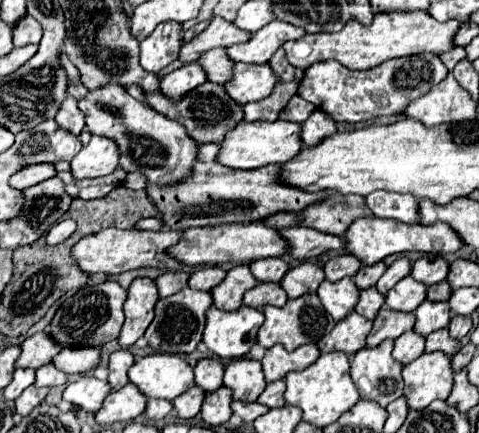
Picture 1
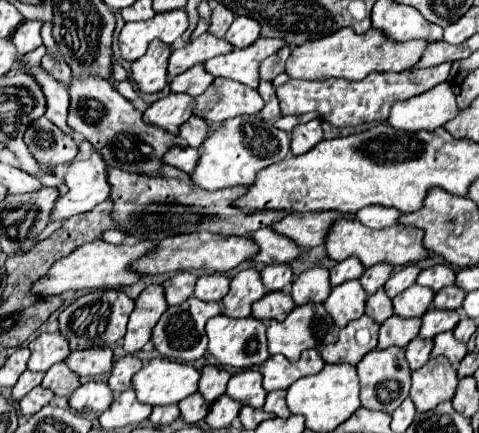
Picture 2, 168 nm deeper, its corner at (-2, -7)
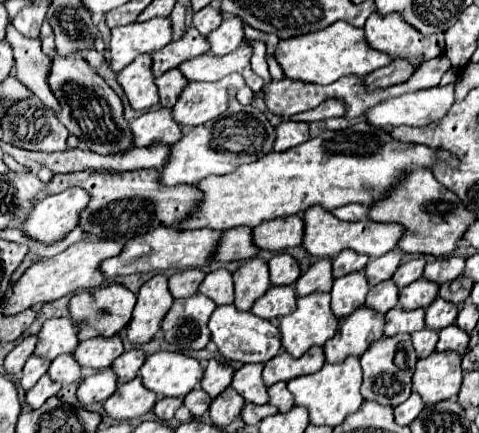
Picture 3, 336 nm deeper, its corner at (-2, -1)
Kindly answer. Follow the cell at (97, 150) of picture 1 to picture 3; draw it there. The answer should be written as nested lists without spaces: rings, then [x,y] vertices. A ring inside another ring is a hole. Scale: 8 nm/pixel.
[[[70,186],[60,194],[46,196],[28,216],[24,232],[46,244],[58,242],[78,224],[80,212],[88,202],[90,194],[80,186]]]

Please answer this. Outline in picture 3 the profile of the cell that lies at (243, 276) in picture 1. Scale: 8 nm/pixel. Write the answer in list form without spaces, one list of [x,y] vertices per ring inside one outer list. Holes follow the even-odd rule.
[[[260,256],[244,260],[234,272],[234,306],[238,310],[250,310],[254,300],[258,300],[268,288],[268,264]]]

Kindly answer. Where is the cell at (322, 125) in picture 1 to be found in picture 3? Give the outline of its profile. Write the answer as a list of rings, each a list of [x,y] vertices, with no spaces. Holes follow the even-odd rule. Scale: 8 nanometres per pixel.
[[[282,122],[276,128],[276,132],[278,132],[276,142],[274,142],[274,150],[276,152],[284,152],[288,148],[304,144],[310,138],[308,122]]]

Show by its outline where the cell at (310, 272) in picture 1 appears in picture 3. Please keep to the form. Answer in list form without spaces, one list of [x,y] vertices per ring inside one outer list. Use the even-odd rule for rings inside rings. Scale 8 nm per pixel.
[[[322,258],[314,262],[294,284],[298,296],[308,296],[312,292],[330,292],[332,288],[332,260]]]

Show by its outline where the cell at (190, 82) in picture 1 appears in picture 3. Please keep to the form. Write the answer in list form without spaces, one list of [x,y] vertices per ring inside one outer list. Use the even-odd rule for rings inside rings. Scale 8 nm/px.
[[[160,108],[156,112],[146,110],[142,116],[130,120],[130,128],[134,132],[134,146],[150,146],[150,144],[176,144],[182,138],[182,128],[172,116],[172,108]]]

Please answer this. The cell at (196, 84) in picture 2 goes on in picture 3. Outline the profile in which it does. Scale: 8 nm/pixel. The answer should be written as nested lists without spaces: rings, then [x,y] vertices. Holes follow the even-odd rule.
[[[178,68],[168,70],[164,76],[156,78],[156,86],[158,86],[158,94],[160,94],[160,106],[172,108],[176,104],[176,98],[186,88],[186,84],[188,84],[188,80],[184,78],[184,74]]]

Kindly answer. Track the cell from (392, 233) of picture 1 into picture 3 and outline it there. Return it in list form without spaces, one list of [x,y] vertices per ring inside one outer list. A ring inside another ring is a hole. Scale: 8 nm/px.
[[[312,206],[310,210],[304,212],[304,220],[306,220],[306,230],[304,230],[304,242],[302,246],[316,258],[336,258],[342,250],[352,248],[360,254],[366,254],[370,258],[382,256],[394,248],[398,248],[400,238],[404,236],[404,226],[398,224],[384,224],[384,222],[344,222],[338,220],[336,216],[332,216],[328,210],[324,210],[322,206]]]

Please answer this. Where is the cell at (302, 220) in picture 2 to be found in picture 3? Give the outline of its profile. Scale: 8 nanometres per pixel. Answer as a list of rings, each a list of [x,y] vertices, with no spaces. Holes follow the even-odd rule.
[[[284,216],[270,222],[262,222],[254,228],[254,242],[262,250],[280,252],[290,246],[300,246],[304,240],[302,216]]]

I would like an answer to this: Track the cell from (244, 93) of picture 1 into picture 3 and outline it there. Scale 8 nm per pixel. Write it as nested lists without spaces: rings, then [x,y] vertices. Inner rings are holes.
[[[230,74],[216,82],[190,82],[174,104],[176,122],[184,126],[198,126],[224,114],[230,106],[230,92],[242,104],[254,100],[254,92],[246,86],[240,74]]]

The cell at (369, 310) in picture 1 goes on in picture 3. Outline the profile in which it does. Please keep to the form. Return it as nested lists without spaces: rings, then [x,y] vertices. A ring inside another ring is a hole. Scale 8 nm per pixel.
[[[384,280],[372,286],[366,296],[366,306],[380,314],[386,314],[390,308],[396,306],[396,302],[398,302],[398,288],[392,280]]]

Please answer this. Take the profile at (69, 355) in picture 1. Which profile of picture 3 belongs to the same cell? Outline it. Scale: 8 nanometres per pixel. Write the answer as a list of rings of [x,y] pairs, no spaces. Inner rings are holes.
[[[120,336],[92,338],[92,340],[84,340],[78,344],[78,348],[74,352],[74,360],[82,368],[100,370],[100,368],[108,368],[122,352],[124,352],[124,348],[122,348]]]

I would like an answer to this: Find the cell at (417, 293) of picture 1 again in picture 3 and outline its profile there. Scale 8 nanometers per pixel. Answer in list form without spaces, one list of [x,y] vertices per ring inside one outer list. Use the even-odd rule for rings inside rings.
[[[418,278],[416,282],[412,282],[410,286],[400,290],[398,296],[398,304],[404,310],[416,310],[416,308],[426,308],[430,306],[430,302],[438,296],[438,284],[430,282],[426,278]]]

